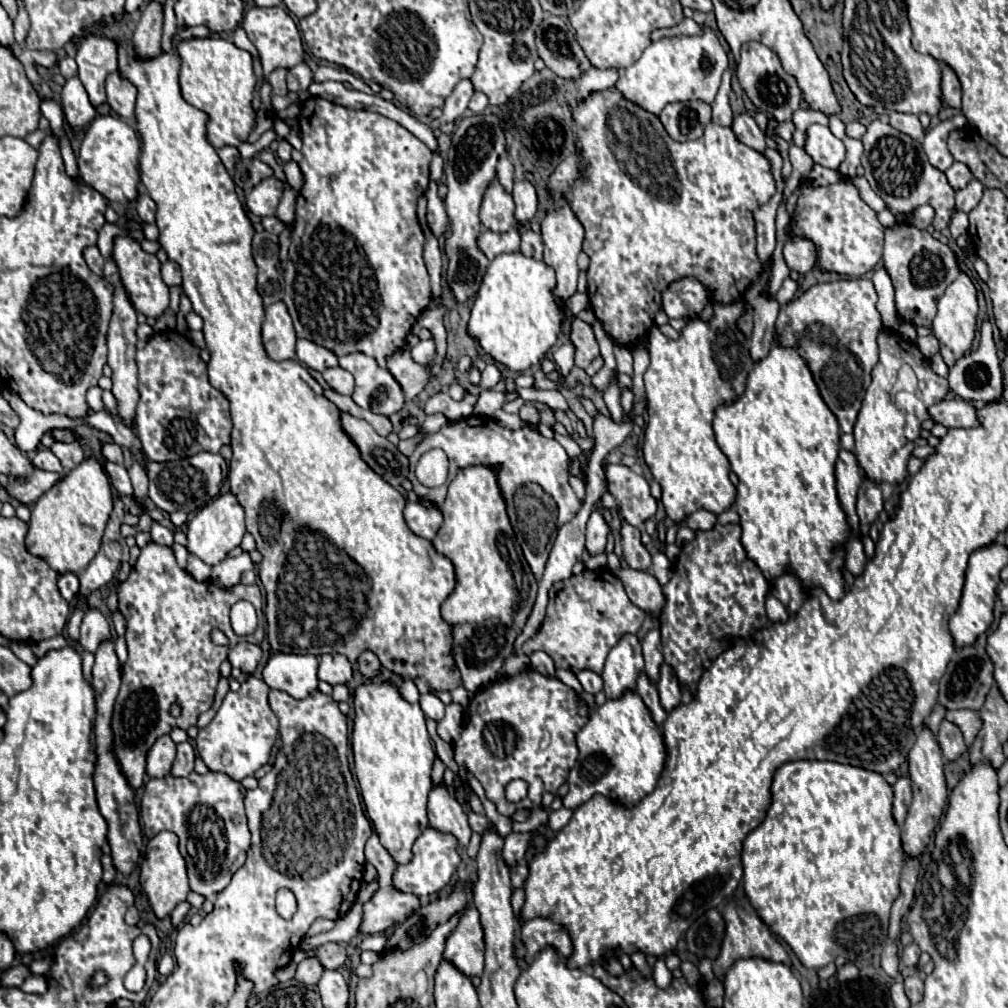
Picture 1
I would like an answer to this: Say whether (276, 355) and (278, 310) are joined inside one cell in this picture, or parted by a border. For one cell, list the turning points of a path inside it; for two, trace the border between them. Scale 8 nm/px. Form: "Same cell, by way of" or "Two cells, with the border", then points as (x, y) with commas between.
Same cell, by way of (278, 327), (272, 316)

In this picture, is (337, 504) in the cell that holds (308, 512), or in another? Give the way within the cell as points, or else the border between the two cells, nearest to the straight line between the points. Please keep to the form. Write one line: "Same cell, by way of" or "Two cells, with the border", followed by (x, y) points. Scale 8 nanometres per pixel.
Same cell, by way of (322, 509)

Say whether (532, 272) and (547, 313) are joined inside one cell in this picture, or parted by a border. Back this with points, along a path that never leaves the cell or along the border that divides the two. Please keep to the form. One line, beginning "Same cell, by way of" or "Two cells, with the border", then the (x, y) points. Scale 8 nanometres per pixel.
Same cell, by way of (534, 294)

